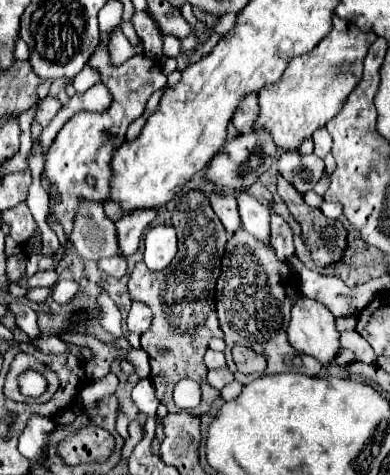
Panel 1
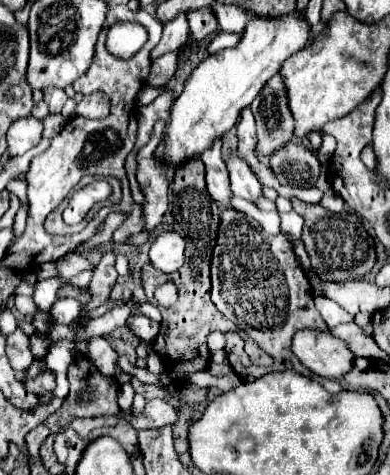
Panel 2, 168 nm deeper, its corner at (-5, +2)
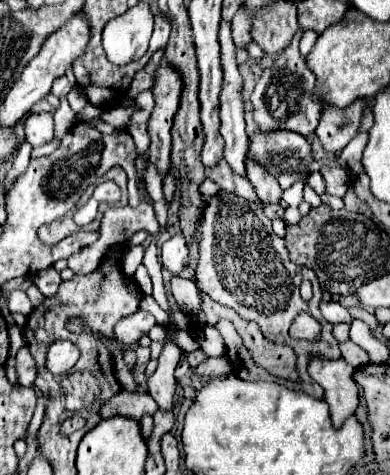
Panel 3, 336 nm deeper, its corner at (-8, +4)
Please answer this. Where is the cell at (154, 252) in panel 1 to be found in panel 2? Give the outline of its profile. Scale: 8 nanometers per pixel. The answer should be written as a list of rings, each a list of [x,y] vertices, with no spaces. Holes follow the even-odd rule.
[[[175,231],[159,233],[149,249],[151,265],[163,273],[175,273],[183,265],[185,241]]]

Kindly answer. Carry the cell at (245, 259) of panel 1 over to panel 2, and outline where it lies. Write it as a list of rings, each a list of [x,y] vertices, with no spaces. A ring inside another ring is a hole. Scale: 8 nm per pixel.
[[[231,207],[225,209],[221,213],[219,237],[213,249],[211,281],[211,299],[221,315],[245,331],[275,361],[269,369],[253,367],[247,353],[243,351],[243,339],[239,335],[227,333],[225,353],[233,371],[243,381],[253,381],[263,371],[285,371],[291,367],[297,373],[321,383],[329,393],[341,391],[339,381],[315,375],[291,351],[291,337],[295,331],[305,327],[323,327],[325,323],[313,305],[313,287],[293,253],[293,245],[283,235],[269,235],[253,217],[247,217],[245,213]]]

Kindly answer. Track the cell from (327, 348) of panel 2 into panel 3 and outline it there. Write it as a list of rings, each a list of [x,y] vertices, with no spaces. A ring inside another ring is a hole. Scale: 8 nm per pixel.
[[[314,357],[310,359],[310,377],[324,389],[324,401],[330,407],[334,427],[342,427],[342,423],[352,417],[358,409],[358,387],[352,379],[354,367],[344,359],[328,361]]]

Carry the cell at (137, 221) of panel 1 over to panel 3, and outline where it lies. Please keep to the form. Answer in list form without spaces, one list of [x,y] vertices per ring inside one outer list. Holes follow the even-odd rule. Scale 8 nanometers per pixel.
[[[162,61],[162,65],[156,69],[154,85],[152,85],[156,107],[148,121],[148,135],[150,135],[150,161],[158,167],[162,175],[170,169],[170,129],[174,115],[180,107],[180,95],[182,95],[182,77],[180,73],[168,65],[168,61]]]

